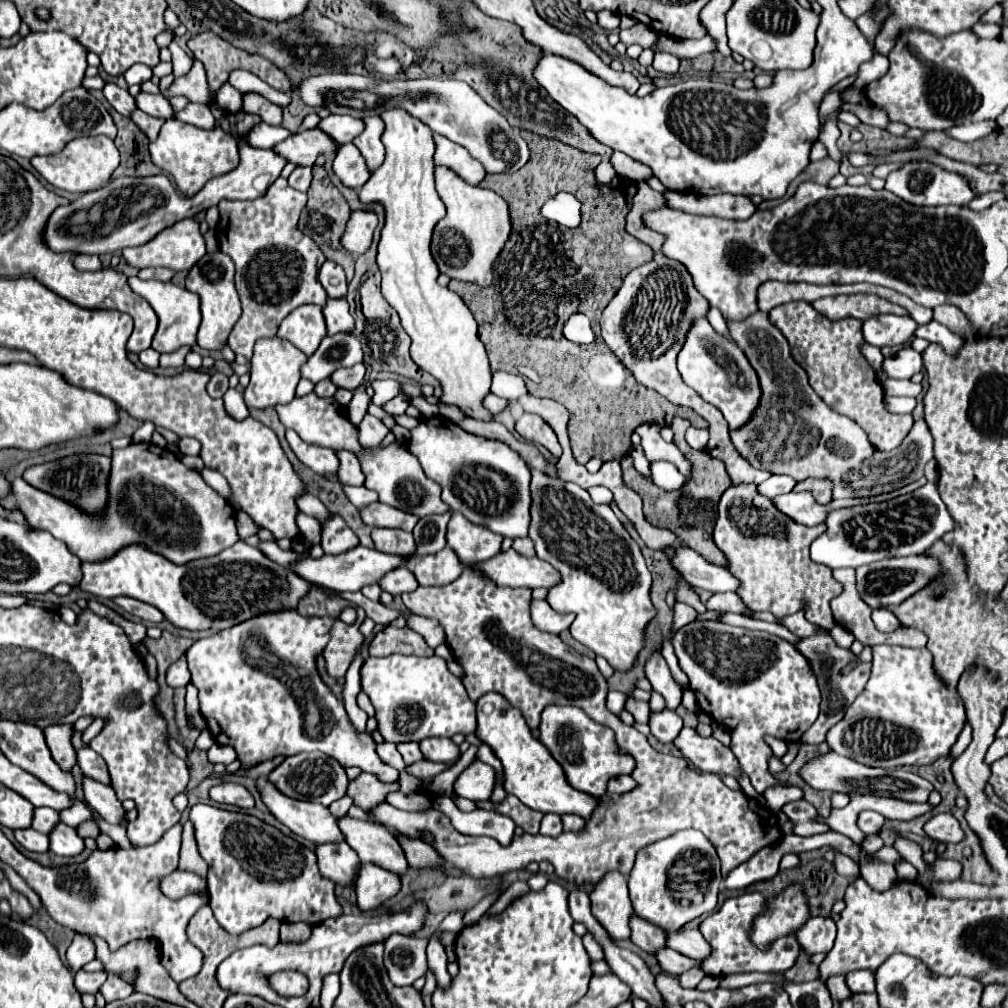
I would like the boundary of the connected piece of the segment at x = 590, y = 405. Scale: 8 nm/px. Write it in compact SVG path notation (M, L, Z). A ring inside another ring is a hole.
M521 132L531 148L531 160L515 174L493 174L481 180L479 186L491 188L509 204L511 216L511 236L505 242L505 250L501 250L497 258L497 266L493 266L493 282L489 286L473 286L471 282L449 280L449 290L457 292L471 314L479 324L479 338L487 348L487 356L493 370L515 372L519 366L531 366L541 376L541 384L527 382L529 394L537 398L553 398L561 402L569 410L569 438L573 456L579 464L587 464L591 458L601 458L603 462L621 458L629 450L633 430L643 422L657 422L661 426L669 426L675 416L681 416L691 422L695 428L707 428L707 422L689 408L681 408L671 404L667 398L649 390L633 378L633 374L619 362L619 358L601 342L599 324L593 326L597 338L593 344L573 344L563 336L563 324L571 314L583 312L583 306L589 306L589 316L601 316L601 306L607 306L613 294L619 290L623 278L629 270L649 262L653 258L653 250L625 232L625 216L629 212L629 198L623 192L625 186L597 186L595 182L595 154L581 152L569 144L557 142L555 138L541 138L539 134ZM557 192L571 192L583 204L583 220L575 230L563 228L555 222L547 222L541 216L541 206L553 198ZM599 306L599 314L591 314L591 310Z

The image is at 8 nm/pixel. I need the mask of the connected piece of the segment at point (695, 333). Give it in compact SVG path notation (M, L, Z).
M697 318L689 328L685 346L677 356L677 368L687 386L691 386L705 402L721 410L731 430L743 426L759 404L759 380L743 350L731 338L717 334L705 318Z

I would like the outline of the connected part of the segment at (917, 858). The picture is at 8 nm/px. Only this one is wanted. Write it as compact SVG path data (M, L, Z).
M895 838L895 850L901 854L901 858L905 858L905 860L909 860L919 872L925 872L927 868L929 868L929 864L925 864L923 862L923 858L921 858L921 854L923 854L923 850L915 844L915 842L911 842L911 840L905 840L905 838Z

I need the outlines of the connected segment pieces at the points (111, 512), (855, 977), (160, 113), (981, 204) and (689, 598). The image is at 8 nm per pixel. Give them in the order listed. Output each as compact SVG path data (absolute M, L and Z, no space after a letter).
M151 442L113 450L109 494L105 516L89 516L25 484L25 480L15 478L11 482L11 492L1 498L1 506L5 510L21 510L29 526L51 532L57 540L65 542L79 560L87 562L109 558L123 546L137 542L175 564L187 564L191 560L215 556L239 540L235 508L207 486L197 470L187 468L173 452Z
M853 970L847 974L847 986L851 992L875 992L875 976L869 970Z
M139 92L135 96L135 104L139 110L147 112L149 116L155 116L155 118L173 118L173 110L171 110L171 104L169 100L165 100L161 94L147 94L147 92Z
M987 192L987 194L981 194L981 196L975 196L967 206L971 208L971 210L985 210L985 208L989 208L993 202L997 202L997 200L1001 200L1001 198L1005 198L1005 194L1003 192Z
M683 580L679 582L679 586L677 586L677 602L685 602L685 604L689 604L689 606L693 606L699 614L701 612L705 612L705 606L701 604L701 600L699 600L699 596L693 592L693 588L689 586L689 584L685 584Z

